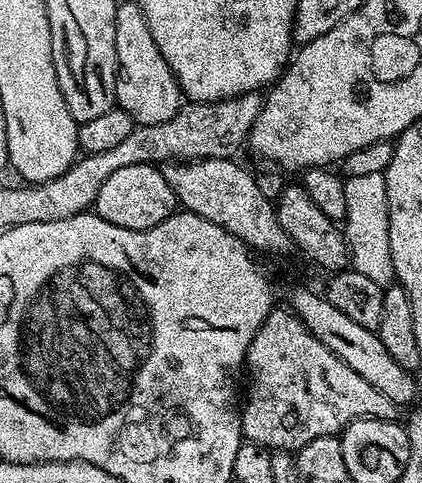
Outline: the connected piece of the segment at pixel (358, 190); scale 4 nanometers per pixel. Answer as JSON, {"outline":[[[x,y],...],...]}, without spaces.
{"outline":[[[383,174],[354,176],[344,183],[346,216],[342,223],[344,239],[348,241],[351,269],[374,280],[374,284],[387,287],[396,277],[390,256],[390,220],[386,204],[386,180]]]}

